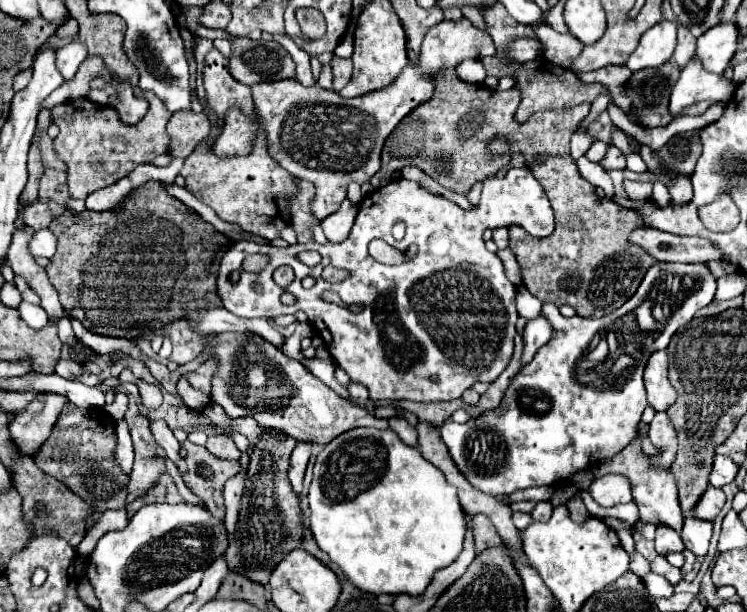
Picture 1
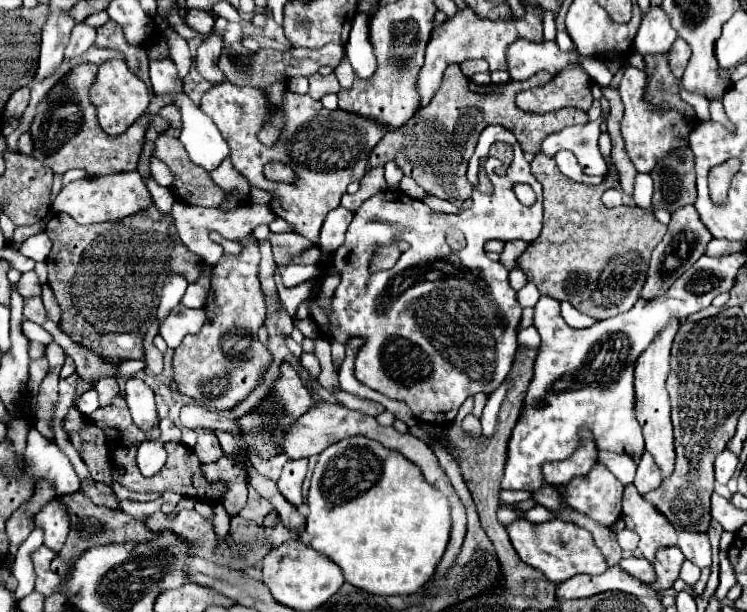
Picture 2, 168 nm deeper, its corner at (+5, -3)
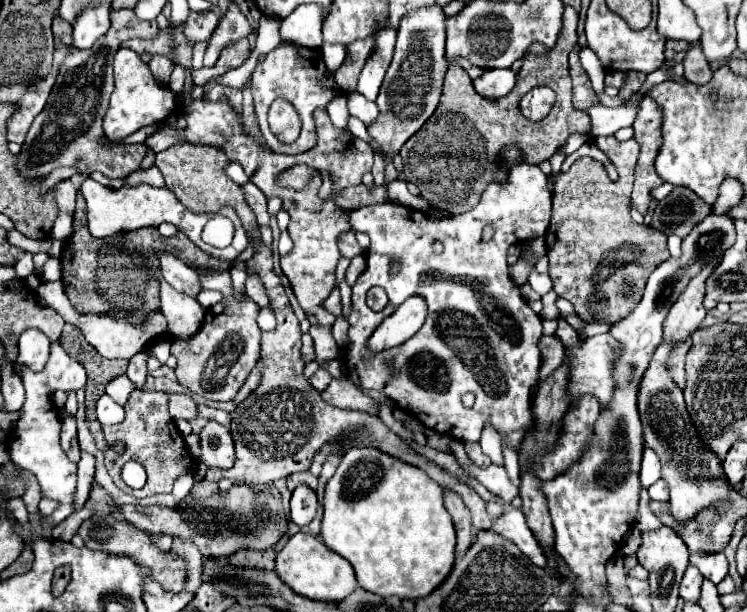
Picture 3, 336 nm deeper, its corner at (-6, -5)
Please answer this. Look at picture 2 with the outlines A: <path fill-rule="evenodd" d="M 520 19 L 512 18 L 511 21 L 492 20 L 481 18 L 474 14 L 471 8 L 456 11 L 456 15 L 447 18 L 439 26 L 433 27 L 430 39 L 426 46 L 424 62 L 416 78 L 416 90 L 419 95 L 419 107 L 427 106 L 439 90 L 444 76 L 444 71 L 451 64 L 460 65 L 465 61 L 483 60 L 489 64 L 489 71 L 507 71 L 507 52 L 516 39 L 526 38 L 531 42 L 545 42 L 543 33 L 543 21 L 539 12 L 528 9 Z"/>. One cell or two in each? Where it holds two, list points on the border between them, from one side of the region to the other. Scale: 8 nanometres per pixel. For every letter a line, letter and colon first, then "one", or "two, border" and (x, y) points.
A: one

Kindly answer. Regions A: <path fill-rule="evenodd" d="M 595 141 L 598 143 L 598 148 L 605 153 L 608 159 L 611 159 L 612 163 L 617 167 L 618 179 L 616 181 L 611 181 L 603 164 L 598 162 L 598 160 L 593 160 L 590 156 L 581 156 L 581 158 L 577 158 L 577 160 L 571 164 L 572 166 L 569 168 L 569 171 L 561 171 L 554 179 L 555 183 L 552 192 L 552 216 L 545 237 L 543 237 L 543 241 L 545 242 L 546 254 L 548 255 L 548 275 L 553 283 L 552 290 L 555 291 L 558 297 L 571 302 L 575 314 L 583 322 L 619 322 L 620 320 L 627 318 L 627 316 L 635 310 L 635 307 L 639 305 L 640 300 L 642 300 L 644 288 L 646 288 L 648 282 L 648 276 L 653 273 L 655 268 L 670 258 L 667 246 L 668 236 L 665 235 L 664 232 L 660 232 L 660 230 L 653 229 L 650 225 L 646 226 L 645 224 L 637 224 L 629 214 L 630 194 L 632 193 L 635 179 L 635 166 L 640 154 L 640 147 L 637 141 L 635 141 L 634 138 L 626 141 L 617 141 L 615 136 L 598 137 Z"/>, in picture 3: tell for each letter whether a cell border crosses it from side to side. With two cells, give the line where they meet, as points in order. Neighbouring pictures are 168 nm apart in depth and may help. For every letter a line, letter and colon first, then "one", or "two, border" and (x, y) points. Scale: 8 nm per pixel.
A: one

